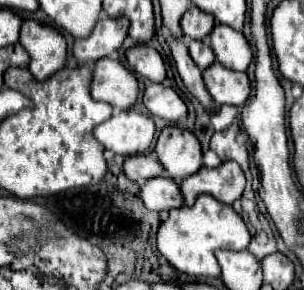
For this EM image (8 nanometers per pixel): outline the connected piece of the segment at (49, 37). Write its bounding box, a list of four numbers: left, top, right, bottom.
[20,20,66,80]

